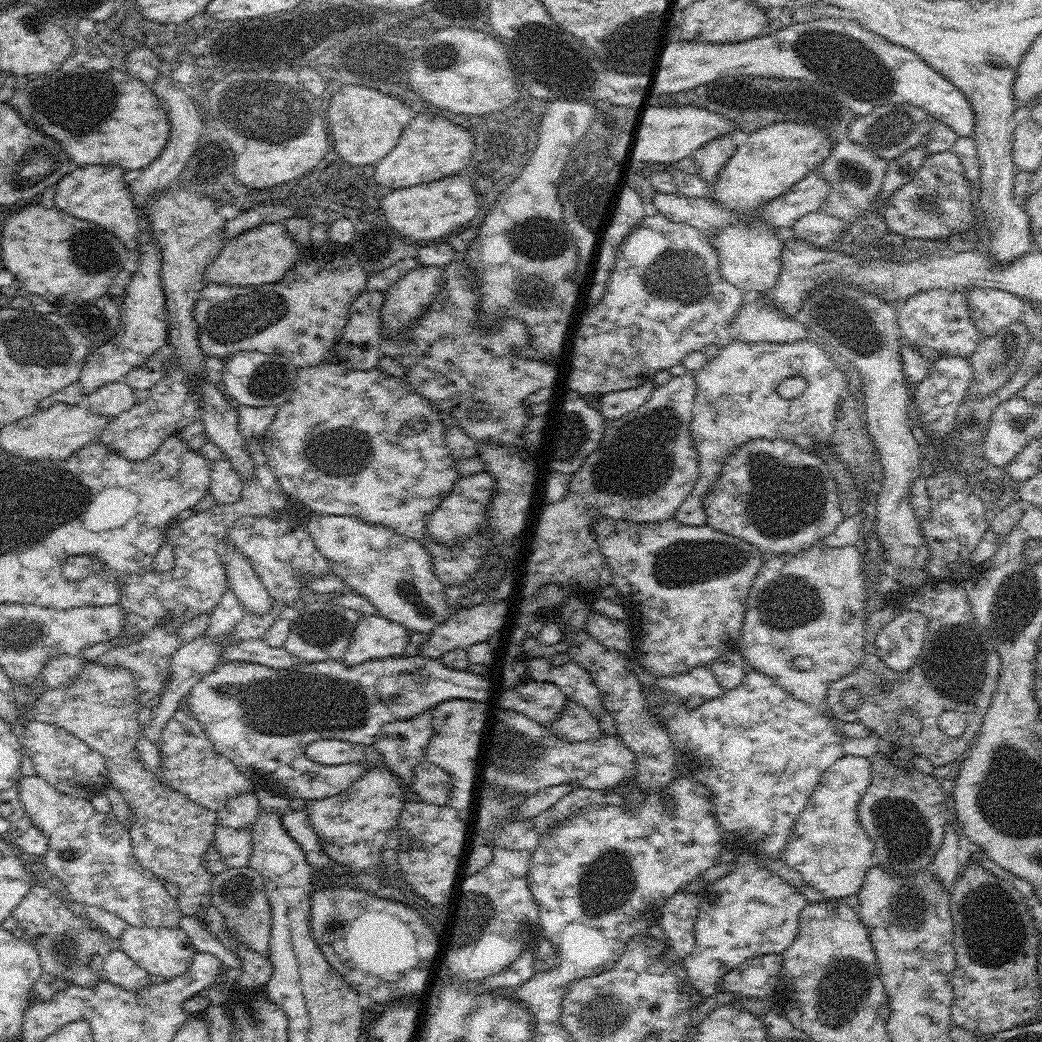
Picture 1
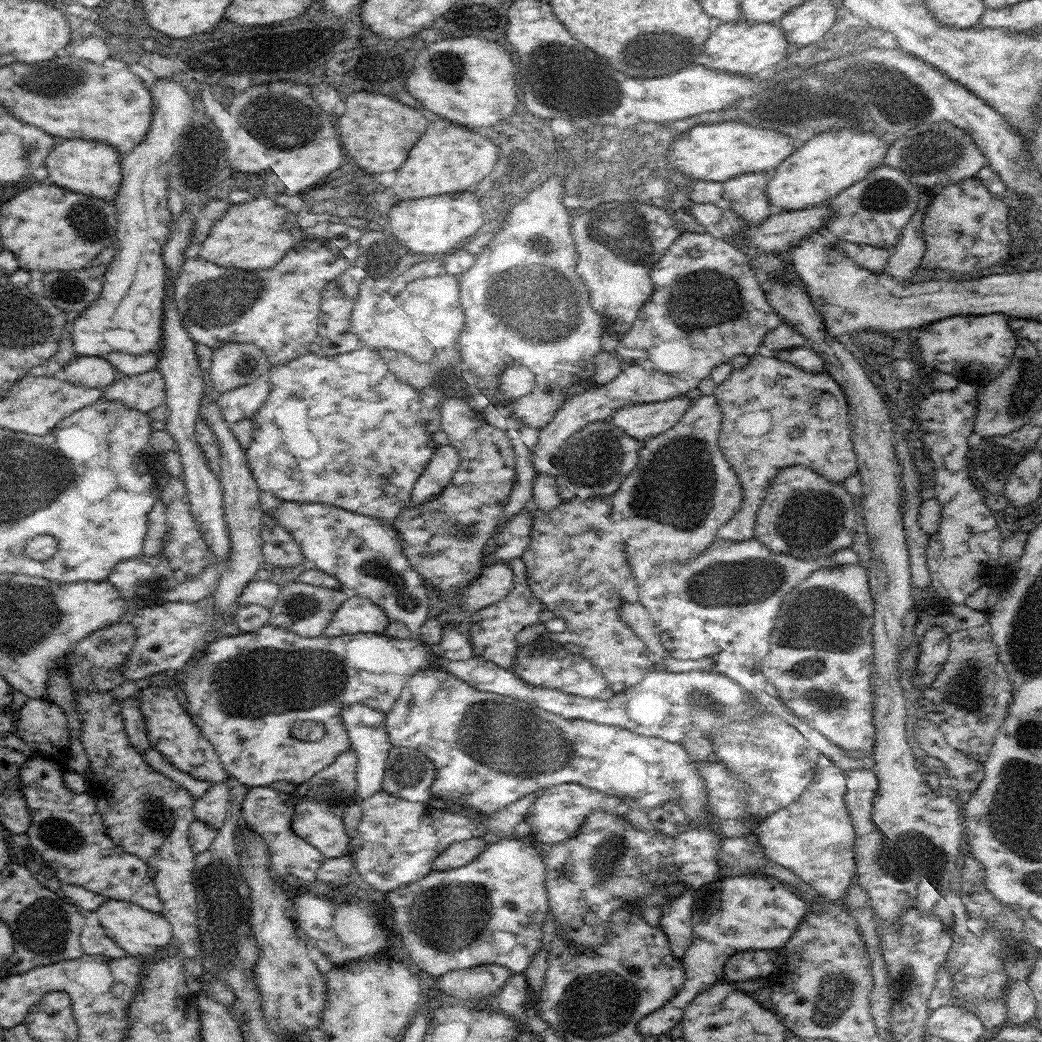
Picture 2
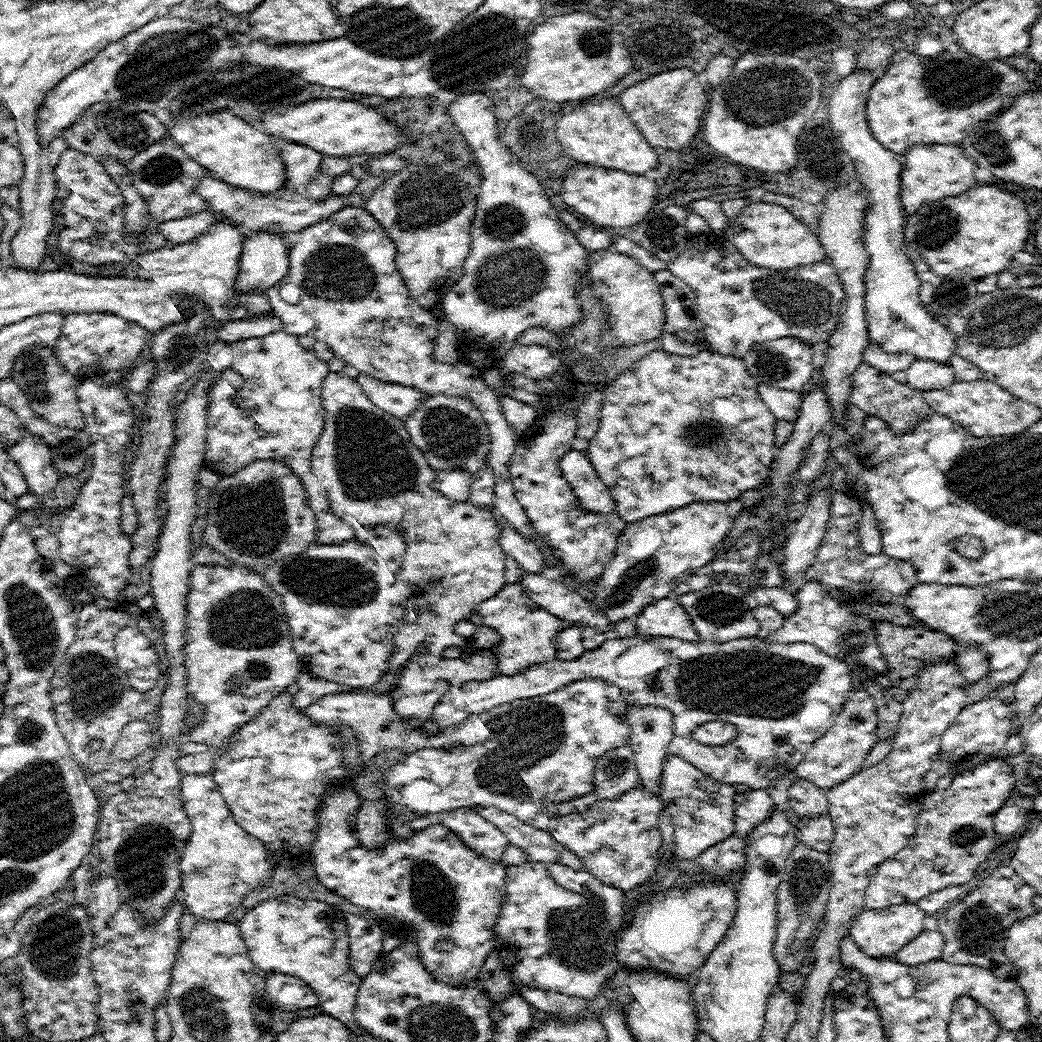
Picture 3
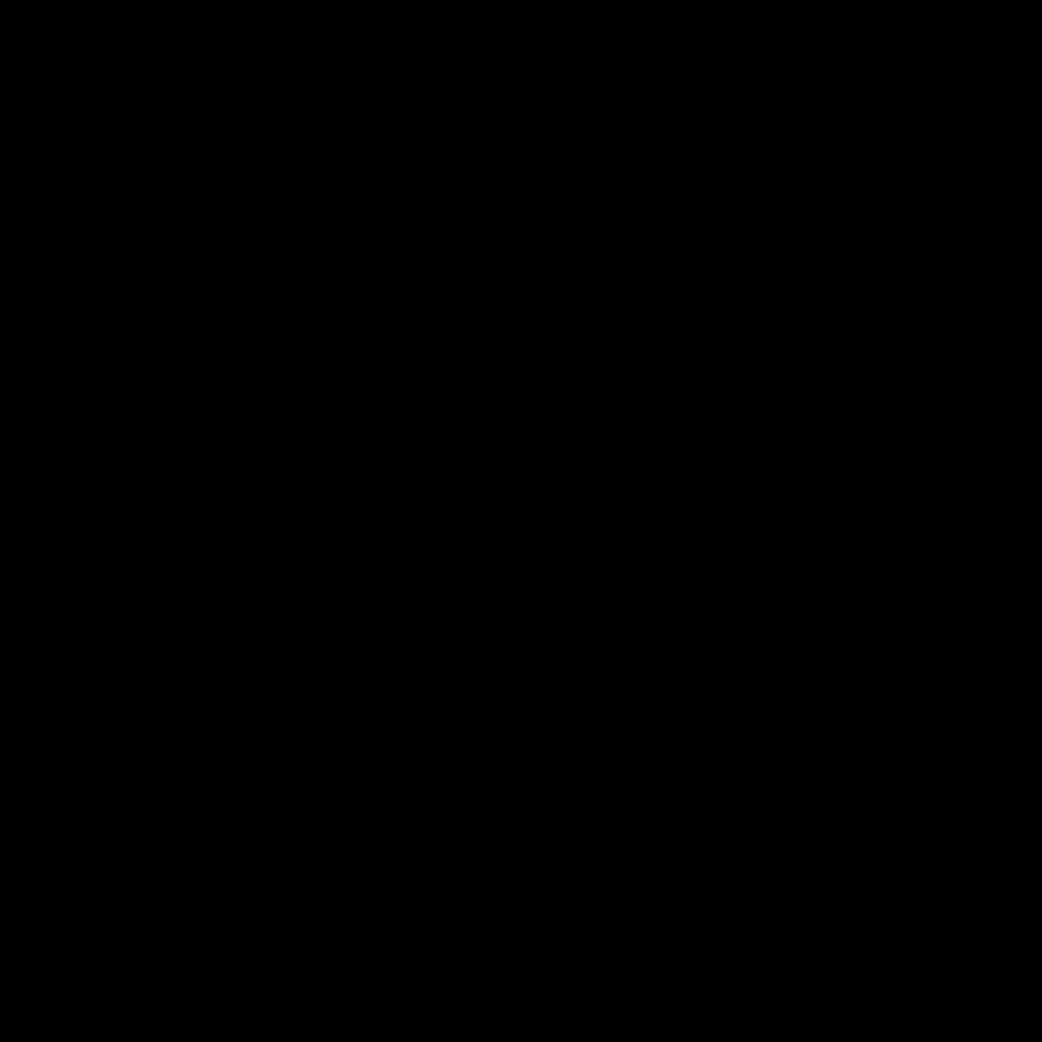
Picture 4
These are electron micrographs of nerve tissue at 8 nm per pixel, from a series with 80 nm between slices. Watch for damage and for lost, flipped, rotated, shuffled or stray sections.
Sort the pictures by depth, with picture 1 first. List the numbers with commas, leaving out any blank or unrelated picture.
1, 3, 2

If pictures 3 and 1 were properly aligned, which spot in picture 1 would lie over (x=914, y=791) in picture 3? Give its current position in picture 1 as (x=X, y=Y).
(x=130, y=811)

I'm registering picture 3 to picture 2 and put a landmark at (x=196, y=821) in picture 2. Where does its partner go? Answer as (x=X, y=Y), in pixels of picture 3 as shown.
(x=825, y=822)

